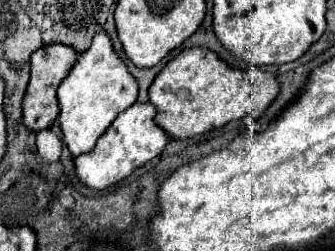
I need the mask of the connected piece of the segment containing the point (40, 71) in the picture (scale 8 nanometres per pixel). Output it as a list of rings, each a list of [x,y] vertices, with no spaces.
[[[58,43],[58,45],[44,45],[32,55],[32,75],[28,83],[28,91],[24,97],[24,125],[30,131],[42,131],[52,125],[58,117],[58,97],[56,89],[64,81],[64,77],[72,71],[74,63],[78,59],[78,53],[72,51],[72,47]]]

